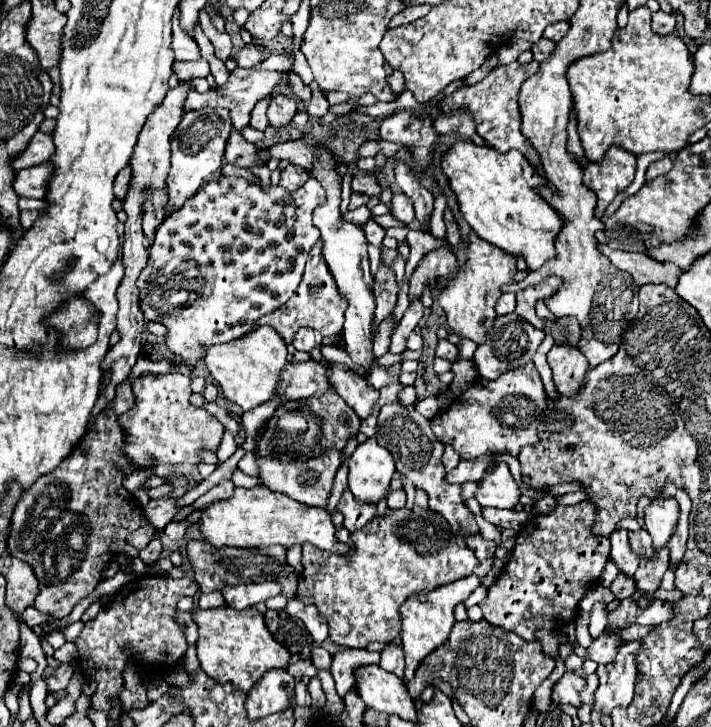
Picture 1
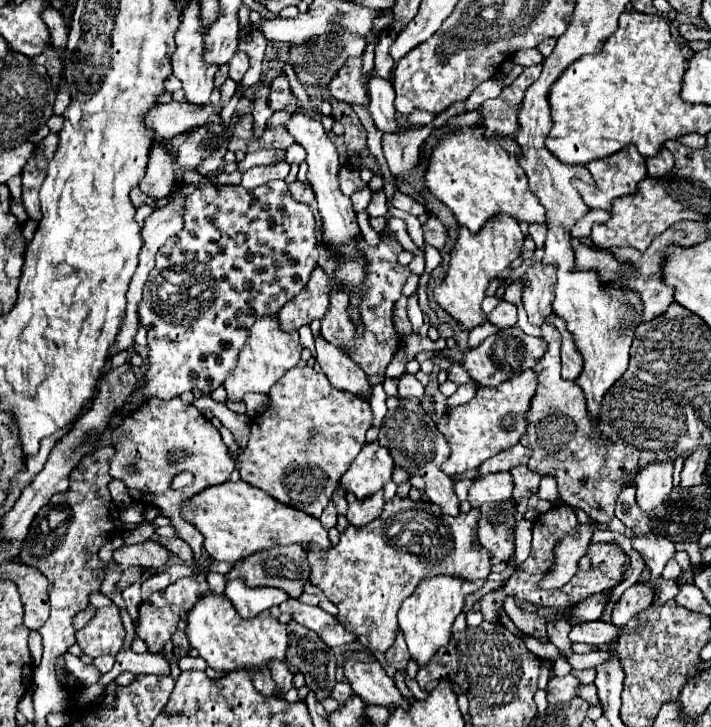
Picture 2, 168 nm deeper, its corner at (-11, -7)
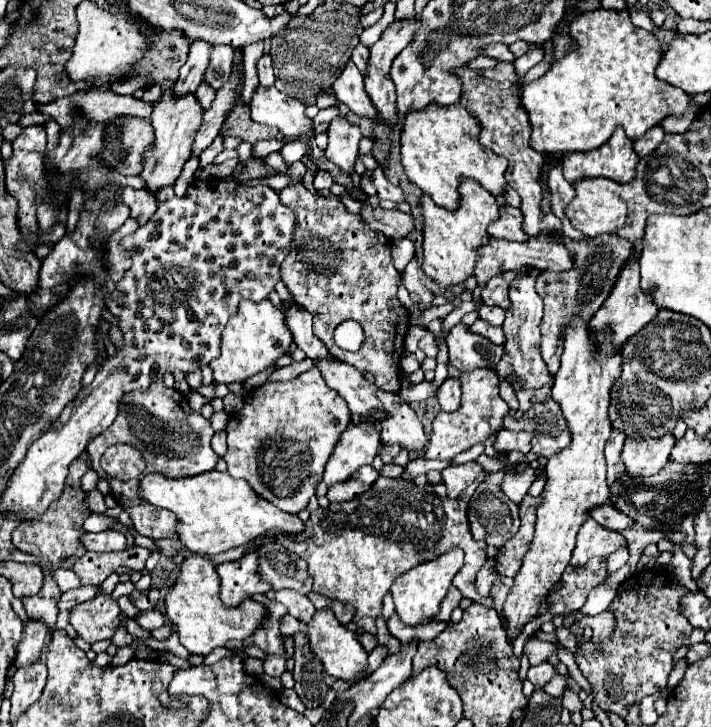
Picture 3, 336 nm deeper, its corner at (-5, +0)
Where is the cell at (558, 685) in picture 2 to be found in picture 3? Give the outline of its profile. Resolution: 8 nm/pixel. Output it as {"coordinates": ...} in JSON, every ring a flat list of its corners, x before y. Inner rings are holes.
{"coordinates":[[543,662,543,664,539,664,539,666,531,666,529,672,527,672,527,678,531,680,531,684,533,684,535,688,543,688,555,674,557,674,555,666]]}

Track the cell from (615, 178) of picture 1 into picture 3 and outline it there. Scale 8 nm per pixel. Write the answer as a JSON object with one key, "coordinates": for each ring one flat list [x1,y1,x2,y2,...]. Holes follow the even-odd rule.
{"coordinates":[[617,128,615,134,601,148,589,152,563,154,563,176,569,184,581,178,609,178,619,184,627,184,635,176,639,158,633,150,633,142,625,136,625,130]]}

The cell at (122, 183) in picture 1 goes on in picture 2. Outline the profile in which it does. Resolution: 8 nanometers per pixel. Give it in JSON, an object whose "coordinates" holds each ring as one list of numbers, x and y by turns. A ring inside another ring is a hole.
{"coordinates":[[137,187,131,191,131,203,133,203,133,207,149,205,149,207,153,207,153,209,155,209,155,201,153,201,151,197,147,197,145,193,141,193,141,189,137,189]]}

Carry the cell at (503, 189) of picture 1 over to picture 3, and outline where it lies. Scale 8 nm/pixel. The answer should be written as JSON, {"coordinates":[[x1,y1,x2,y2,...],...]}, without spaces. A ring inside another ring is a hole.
{"coordinates":[[433,102,423,110,409,112,401,132,401,162,407,178,417,184,423,194,431,196,437,206,447,210,457,210,461,200,459,182,463,182,463,178,473,178,491,194,503,196,507,186,503,176,507,162,489,148,481,146,479,132,481,122,477,122,469,110,463,110,459,102,449,106,439,106]]}

